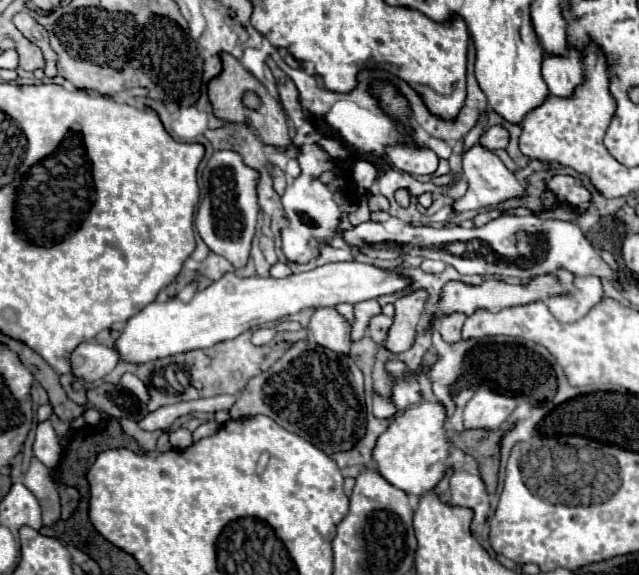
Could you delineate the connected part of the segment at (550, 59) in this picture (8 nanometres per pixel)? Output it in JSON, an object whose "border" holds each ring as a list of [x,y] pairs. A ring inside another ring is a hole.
{"border":[[[567,43],[565,55],[545,55],[541,63],[543,79],[551,91],[551,95],[567,97],[573,93],[575,85],[579,85],[581,77],[581,53],[575,45]]]}

